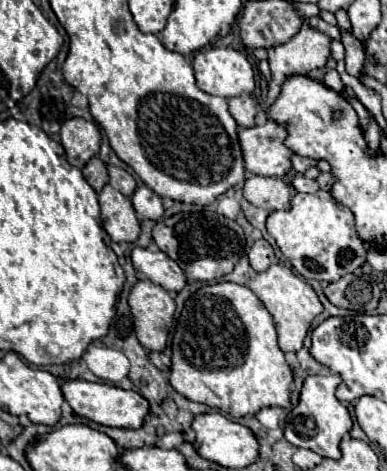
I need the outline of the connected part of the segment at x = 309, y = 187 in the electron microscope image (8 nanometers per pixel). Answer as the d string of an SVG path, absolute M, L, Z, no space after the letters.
M297 175L293 179L293 187L295 187L295 191L301 191L301 193L317 193L319 191L317 181L315 179L307 179L303 175Z

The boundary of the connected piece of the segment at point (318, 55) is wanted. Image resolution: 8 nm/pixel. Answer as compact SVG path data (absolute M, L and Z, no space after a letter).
M309 19L303 21L299 33L295 33L287 43L267 49L269 67L271 67L271 83L267 107L279 95L281 83L287 75L293 73L309 73L313 69L323 69L331 55L329 37L309 25Z

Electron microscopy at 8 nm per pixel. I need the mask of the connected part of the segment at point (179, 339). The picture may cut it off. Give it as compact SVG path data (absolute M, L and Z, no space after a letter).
M215 283L195 291L177 321L169 383L195 403L205 403L231 417L255 415L265 407L291 407L293 371L277 345L275 323L267 307L245 285Z

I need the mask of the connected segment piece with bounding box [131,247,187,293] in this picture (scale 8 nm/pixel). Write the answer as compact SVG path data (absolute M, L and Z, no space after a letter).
M135 247L131 253L131 261L139 273L143 273L149 281L161 285L167 291L179 293L187 285L181 267L163 251L149 251Z

